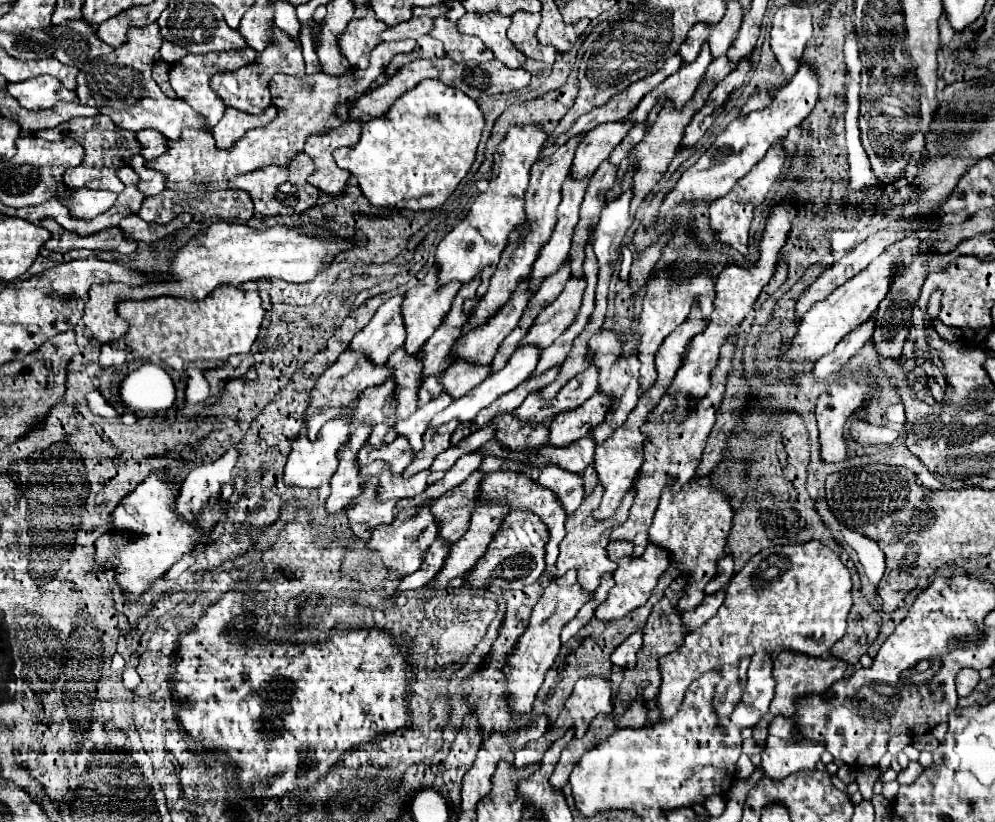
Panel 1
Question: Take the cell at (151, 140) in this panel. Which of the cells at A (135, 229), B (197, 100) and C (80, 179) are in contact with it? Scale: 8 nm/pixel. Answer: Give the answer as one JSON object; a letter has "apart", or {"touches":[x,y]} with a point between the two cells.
{"A":"apart","B":"apart","C":{"touches":[137,141]}}

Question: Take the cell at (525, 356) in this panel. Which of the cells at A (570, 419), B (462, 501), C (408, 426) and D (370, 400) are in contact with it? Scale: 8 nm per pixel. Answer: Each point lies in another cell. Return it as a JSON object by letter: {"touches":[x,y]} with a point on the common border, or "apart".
{"A":"apart","B":"apart","C":{"touches":[438,413]},"D":"apart"}

